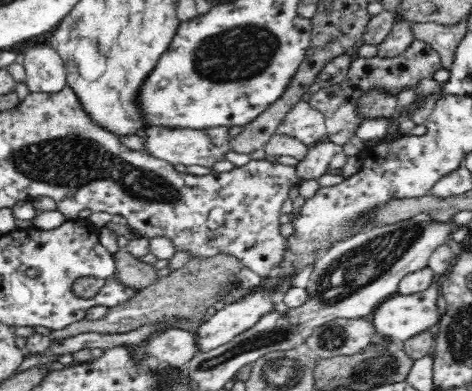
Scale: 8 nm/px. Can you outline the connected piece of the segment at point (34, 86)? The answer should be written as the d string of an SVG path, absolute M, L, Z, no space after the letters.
M27 41L20 49L19 63L25 69L25 83L32 93L56 93L67 84L67 71L60 55L46 43Z

